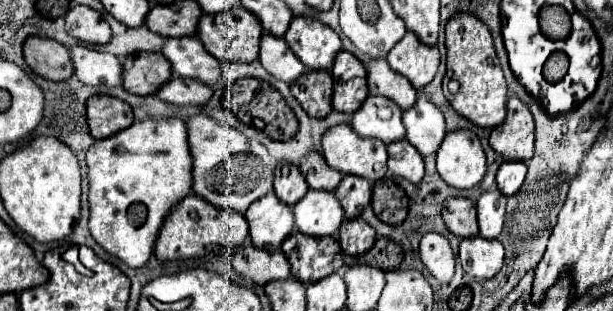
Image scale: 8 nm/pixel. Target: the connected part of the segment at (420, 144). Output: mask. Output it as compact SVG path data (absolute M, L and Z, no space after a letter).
M419 91L417 101L407 113L403 113L403 123L407 129L407 141L425 157L439 149L445 135L445 117L441 109L429 101L429 97Z

